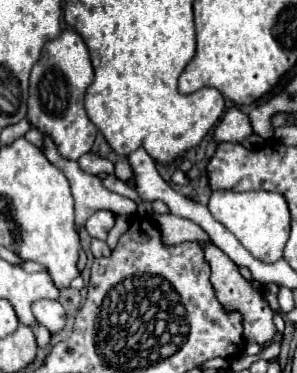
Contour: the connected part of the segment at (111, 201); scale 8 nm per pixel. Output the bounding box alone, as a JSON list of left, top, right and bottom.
[44,136,138,230]

